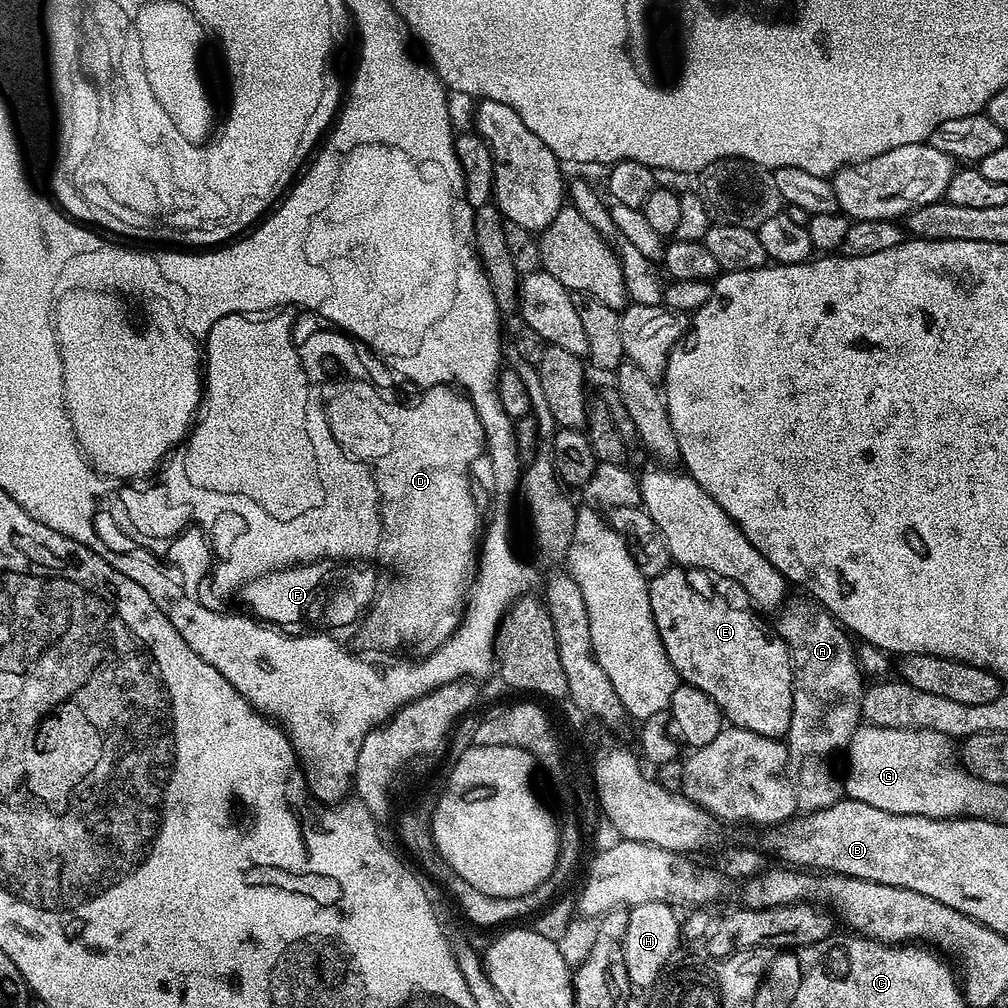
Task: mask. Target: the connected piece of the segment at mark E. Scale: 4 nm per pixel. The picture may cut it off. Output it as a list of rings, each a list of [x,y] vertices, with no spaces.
[[[670,566],[648,581],[650,610],[654,614],[666,658],[670,658],[683,683],[710,694],[710,698],[718,702],[729,725],[763,736],[787,737],[792,712],[792,672],[787,646],[779,638],[771,636],[771,640],[750,613],[695,592],[687,575],[689,573],[683,567]]]

